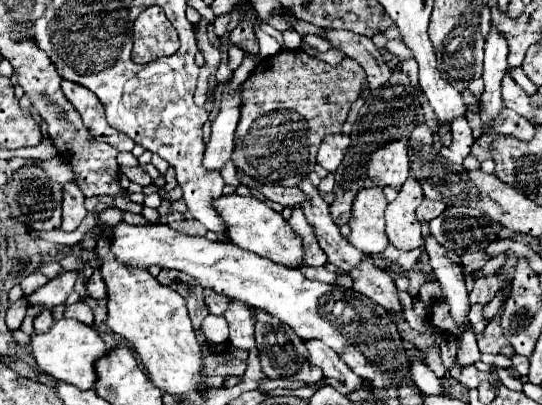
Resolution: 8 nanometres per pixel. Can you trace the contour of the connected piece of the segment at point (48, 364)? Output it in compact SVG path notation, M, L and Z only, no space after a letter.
M60 319L56 321L46 333L40 333L40 331L34 331L30 335L30 351L36 359L36 365L40 367L40 371L64 381L64 383L70 383L70 385L76 385L78 389L92 389L94 383L96 383L96 371L94 371L94 361L102 355L106 355L106 343L100 339L100 335L76 321L76 319Z

